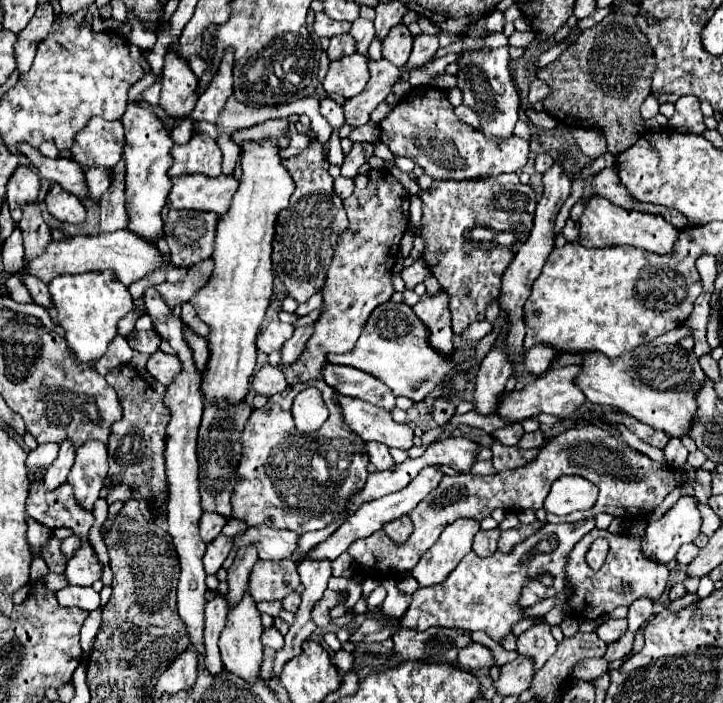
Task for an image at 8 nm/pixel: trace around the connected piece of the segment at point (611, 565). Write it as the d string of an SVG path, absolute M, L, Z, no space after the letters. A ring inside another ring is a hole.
M593 528L593 532L585 534L569 554L567 562L567 580L575 586L575 592L571 594L571 604L575 608L575 614L579 616L579 604L583 604L583 618L587 620L597 620L599 616L605 616L613 612L617 606L631 606L635 600L641 596L649 600L659 600L659 596L667 588L669 580L669 568L665 564L655 564L655 560L647 560L647 556L641 552L641 544L627 536L627 534L611 534L609 530L599 530ZM597 538L607 538L609 540L609 556L601 570L591 570L589 564L585 562L585 554L589 552L591 544Z

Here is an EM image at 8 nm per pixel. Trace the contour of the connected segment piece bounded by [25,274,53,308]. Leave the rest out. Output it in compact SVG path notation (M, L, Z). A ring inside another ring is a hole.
M27 274L27 276L25 276L25 286L29 288L35 304L39 304L39 306L43 306L43 308L51 308L51 306L53 306L53 304L51 304L49 290L47 290L47 284L41 282L41 280L37 280L37 276Z

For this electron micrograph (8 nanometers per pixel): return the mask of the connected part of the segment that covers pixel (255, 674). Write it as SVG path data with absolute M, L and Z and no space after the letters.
M245 592L241 598L241 604L237 608L231 608L227 614L227 624L221 632L219 638L219 648L221 648L221 660L223 668L237 674L243 680L249 680L251 684L259 678L259 666L261 666L261 656L263 656L263 646L261 646L261 614L257 612L257 602Z

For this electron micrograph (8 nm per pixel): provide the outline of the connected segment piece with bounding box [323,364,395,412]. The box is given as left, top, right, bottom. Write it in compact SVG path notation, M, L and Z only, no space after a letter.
M327 364L323 368L323 380L345 396L361 398L373 406L383 406L387 412L391 412L395 408L393 392L375 376L371 376L363 370L357 370L353 366Z

